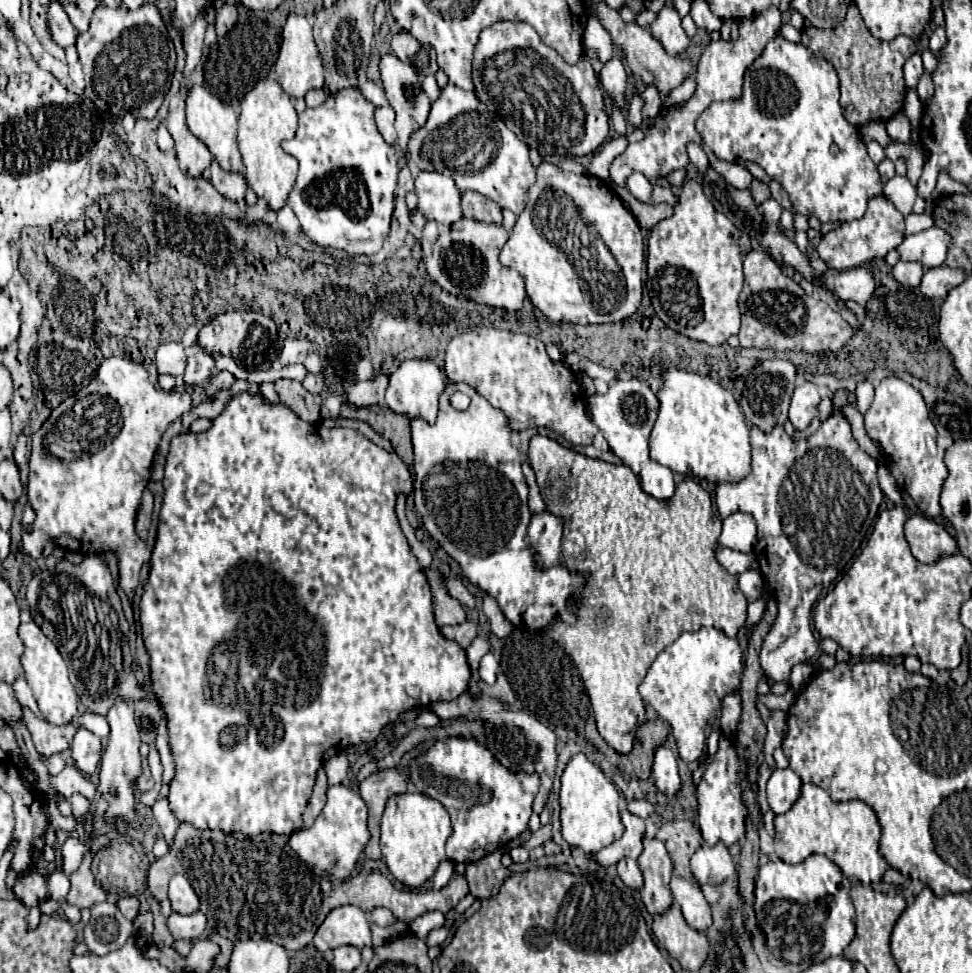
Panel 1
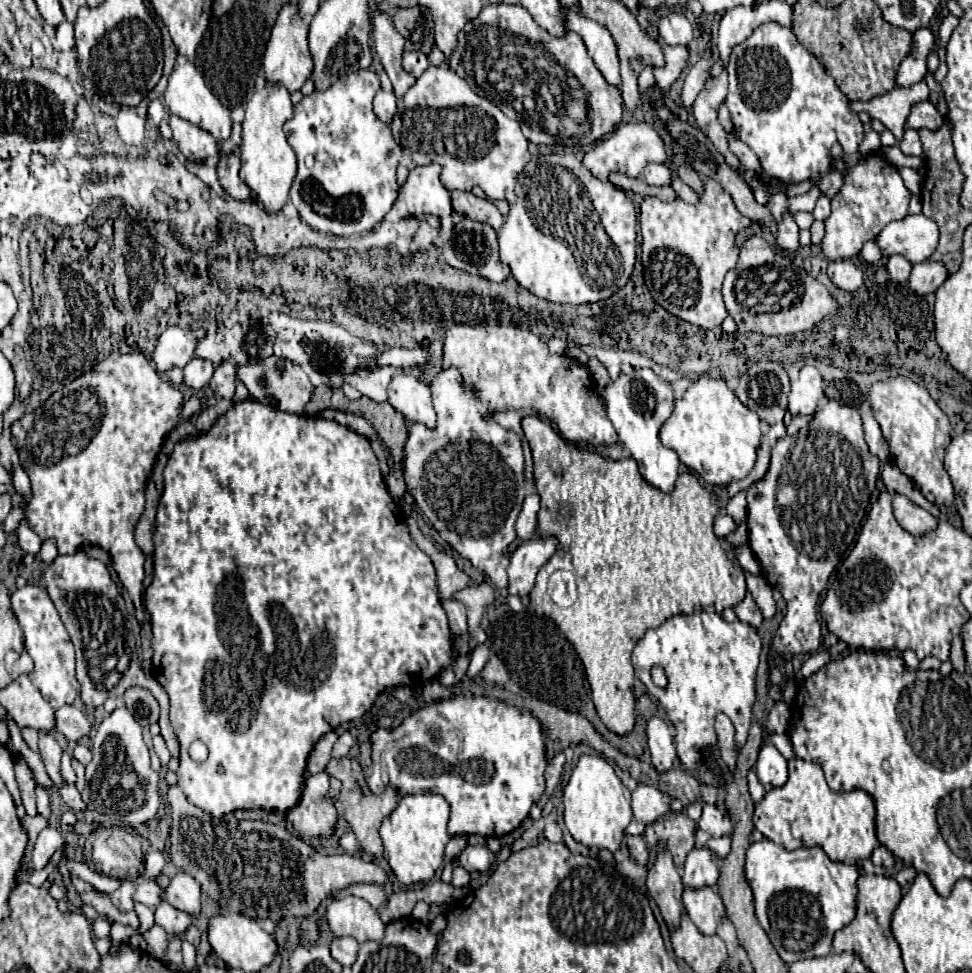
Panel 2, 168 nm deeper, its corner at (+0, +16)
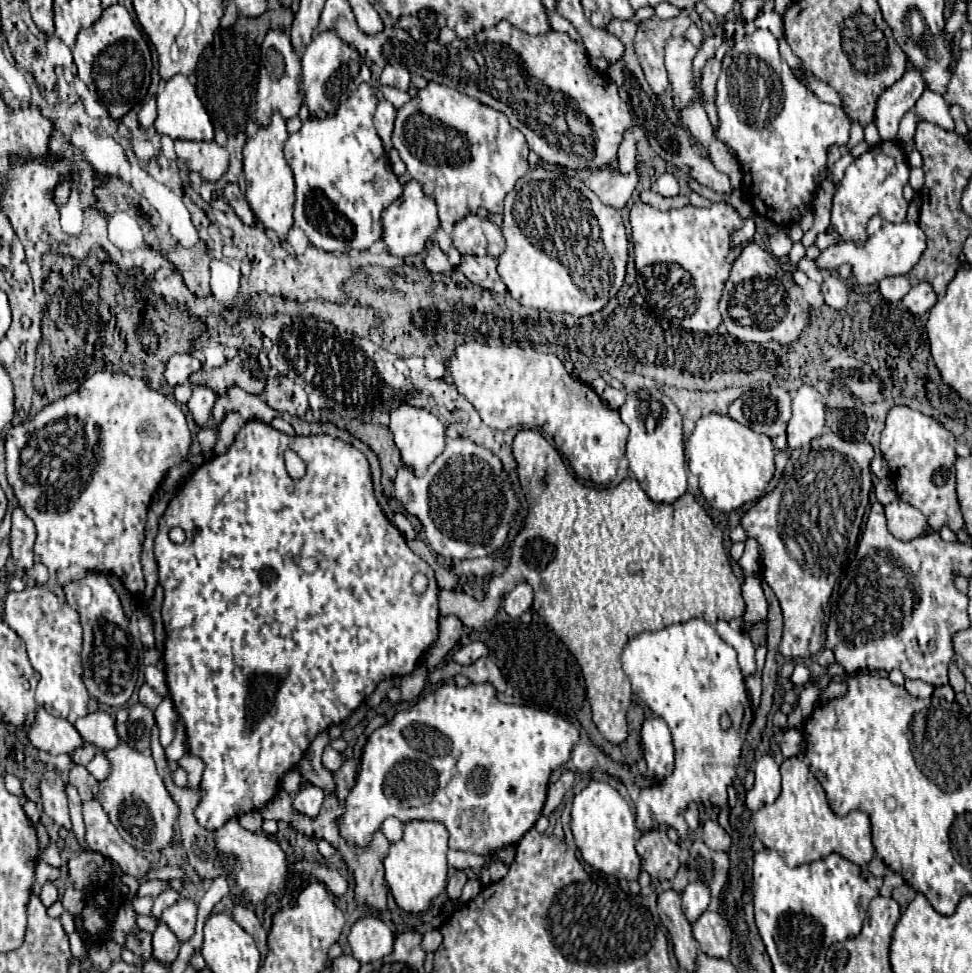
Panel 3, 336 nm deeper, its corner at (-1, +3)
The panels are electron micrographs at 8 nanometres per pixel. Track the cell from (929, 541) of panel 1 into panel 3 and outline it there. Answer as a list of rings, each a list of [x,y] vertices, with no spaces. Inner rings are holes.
[[[901,499],[885,505],[885,515],[889,531],[901,541],[911,541],[927,533],[927,519],[923,517],[923,513]]]

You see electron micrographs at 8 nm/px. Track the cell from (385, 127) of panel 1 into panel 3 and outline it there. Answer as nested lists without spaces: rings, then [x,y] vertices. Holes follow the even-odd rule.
[[[381,99],[373,116],[375,129],[377,129],[377,133],[383,141],[386,152],[393,148],[391,137],[394,129],[395,113],[397,113],[395,107],[389,101]]]

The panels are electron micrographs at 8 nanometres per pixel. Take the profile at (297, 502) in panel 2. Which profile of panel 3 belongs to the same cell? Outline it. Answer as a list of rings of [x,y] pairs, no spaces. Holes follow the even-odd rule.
[[[247,421],[239,433],[235,435],[235,441],[233,445],[229,447],[229,451],[225,455],[217,455],[217,457],[211,457],[209,461],[205,461],[201,467],[197,467],[195,471],[189,473],[189,477],[179,485],[177,489],[177,495],[171,499],[167,511],[163,513],[161,521],[159,521],[159,531],[157,531],[157,537],[155,537],[155,559],[159,563],[159,583],[165,591],[165,601],[163,601],[163,607],[161,607],[161,615],[163,615],[163,625],[165,625],[165,651],[163,651],[163,663],[165,663],[165,679],[167,679],[167,689],[169,689],[169,697],[177,709],[177,715],[179,715],[179,721],[183,723],[185,727],[185,735],[187,735],[187,751],[189,755],[193,757],[199,757],[203,759],[205,763],[205,771],[203,771],[203,779],[201,779],[201,785],[199,785],[199,791],[201,791],[201,801],[195,809],[195,819],[199,825],[203,825],[205,829],[219,829],[223,827],[231,817],[241,817],[245,813],[251,813],[251,811],[259,811],[261,807],[265,807],[267,803],[271,803],[275,797],[277,797],[277,791],[279,791],[279,785],[283,781],[283,777],[301,761],[303,753],[309,749],[311,741],[325,729],[333,727],[333,725],[339,725],[343,721],[347,721],[353,711],[375,691],[375,687],[389,679],[389,677],[403,677],[403,675],[409,675],[413,673],[421,659],[427,655],[427,649],[431,649],[431,645],[435,645],[435,637],[439,637],[439,607],[437,607],[437,593],[439,593],[439,587],[437,587],[437,581],[435,581],[435,573],[433,569],[421,559],[417,557],[409,547],[407,547],[407,541],[403,537],[403,533],[383,515],[377,499],[375,499],[375,493],[373,493],[373,473],[371,473],[371,467],[367,463],[367,459],[363,457],[363,453],[359,449],[355,449],[351,443],[345,443],[337,437],[331,437],[331,435],[309,435],[309,437],[301,437],[301,435],[285,435],[277,429],[273,429],[271,425],[263,423],[263,421]],[[291,449],[295,451],[307,465],[307,471],[301,479],[291,479],[287,469],[285,469],[285,463],[283,463],[283,453]],[[173,527],[181,527],[185,531],[185,541],[183,543],[173,543],[169,539],[169,531]],[[417,571],[423,571],[427,577],[429,577],[429,587],[423,595],[415,595],[413,589],[411,589],[411,577],[417,573]]]

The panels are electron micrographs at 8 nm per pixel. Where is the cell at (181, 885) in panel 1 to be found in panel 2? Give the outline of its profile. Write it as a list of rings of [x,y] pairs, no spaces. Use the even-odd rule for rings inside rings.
[[[178,872],[166,888],[166,902],[190,916],[196,916],[200,912],[200,884],[190,874]]]

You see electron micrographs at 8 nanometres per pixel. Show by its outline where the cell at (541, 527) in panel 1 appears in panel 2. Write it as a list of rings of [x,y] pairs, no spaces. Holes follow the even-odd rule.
[[[534,536],[530,542],[522,544],[510,558],[508,566],[508,592],[512,596],[526,598],[534,586],[534,578],[538,570],[546,564],[546,560],[556,550],[556,538],[542,540]]]

